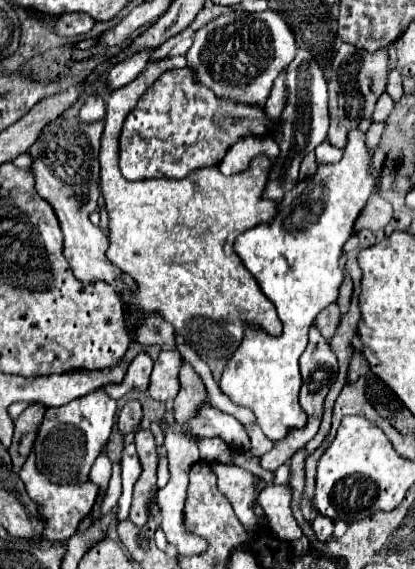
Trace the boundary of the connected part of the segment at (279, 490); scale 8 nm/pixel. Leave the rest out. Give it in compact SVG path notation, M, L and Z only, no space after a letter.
M289 484L265 486L257 498L261 508L265 510L265 516L269 518L267 522L273 534L279 540L287 540L287 542L303 538L303 532L291 510L291 500L293 500L293 488Z

